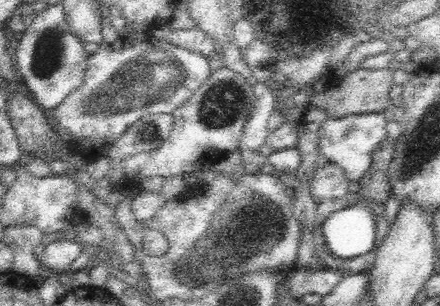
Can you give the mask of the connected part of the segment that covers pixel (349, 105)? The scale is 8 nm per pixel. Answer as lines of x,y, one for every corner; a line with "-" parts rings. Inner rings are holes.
358,67
350,71
338,84
322,92
309,90
309,104
326,111
332,118
347,117
348,114
383,112
390,105
389,92
394,86
393,73
389,68
367,69

